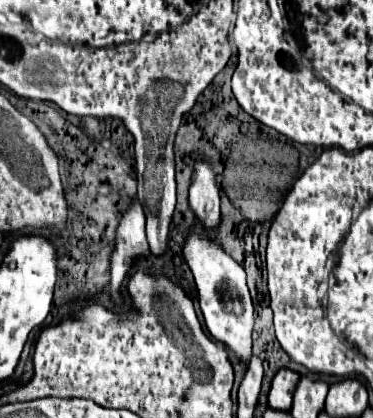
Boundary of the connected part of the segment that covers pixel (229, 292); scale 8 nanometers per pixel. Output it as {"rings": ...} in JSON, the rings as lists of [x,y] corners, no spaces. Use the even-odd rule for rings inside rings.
{"rings":[[[189,233],[185,237],[183,255],[195,275],[195,283],[199,291],[199,305],[201,305],[209,333],[219,343],[229,347],[239,357],[239,361],[247,367],[253,355],[251,333],[253,333],[253,323],[255,323],[255,309],[249,297],[243,267],[235,259],[231,259],[209,233],[201,233],[201,235]]]}

